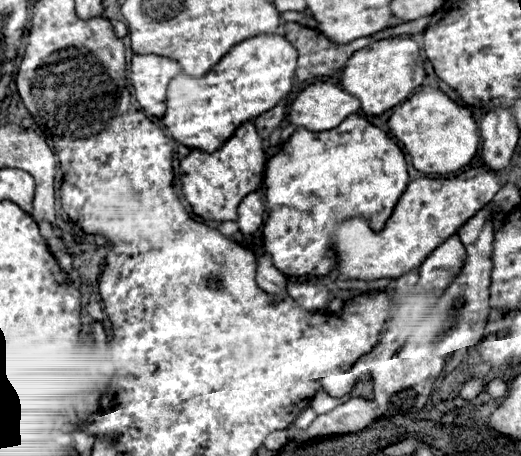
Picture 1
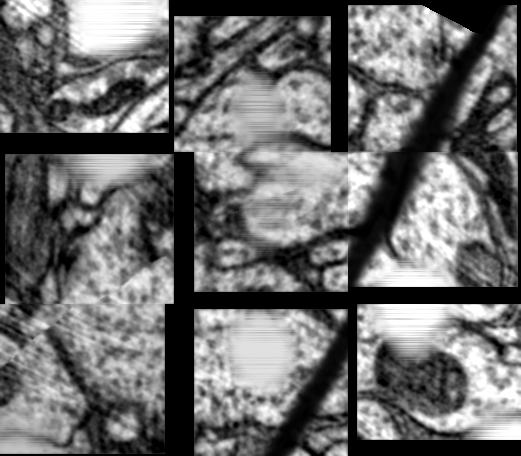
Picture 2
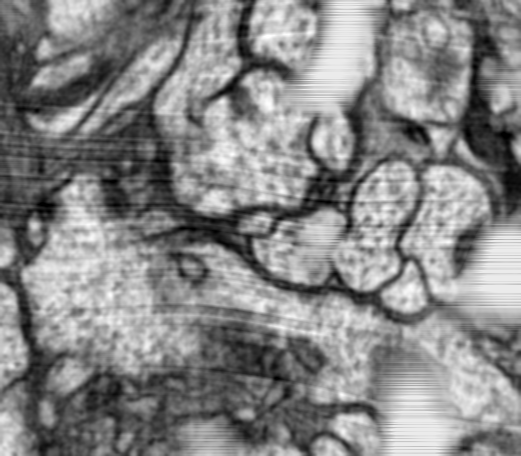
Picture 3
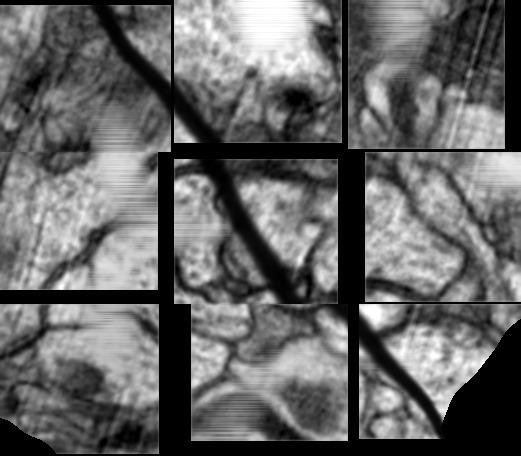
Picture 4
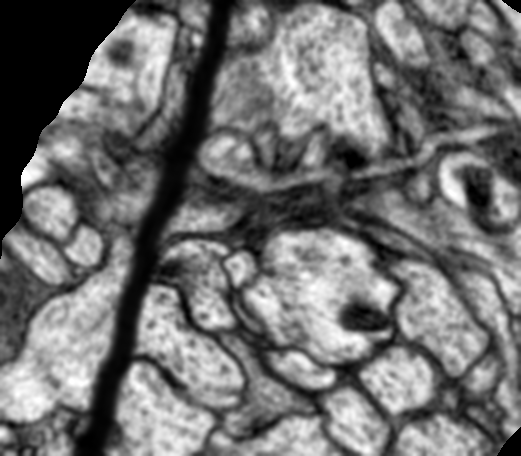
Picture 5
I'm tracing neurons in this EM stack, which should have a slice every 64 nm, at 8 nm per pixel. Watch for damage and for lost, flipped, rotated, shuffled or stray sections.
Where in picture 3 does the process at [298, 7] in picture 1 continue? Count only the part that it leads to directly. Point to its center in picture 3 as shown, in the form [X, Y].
[462, 149]

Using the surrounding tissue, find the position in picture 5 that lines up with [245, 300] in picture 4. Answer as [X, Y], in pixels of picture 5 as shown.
[265, 354]

